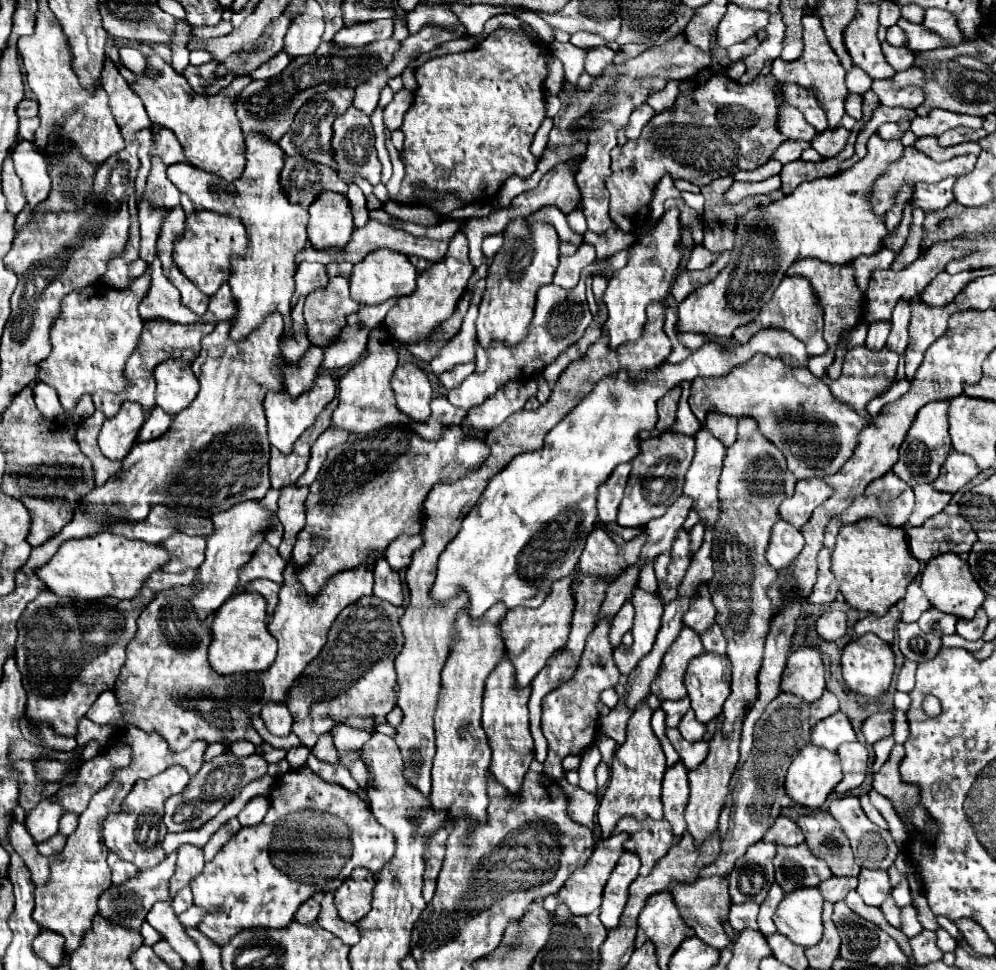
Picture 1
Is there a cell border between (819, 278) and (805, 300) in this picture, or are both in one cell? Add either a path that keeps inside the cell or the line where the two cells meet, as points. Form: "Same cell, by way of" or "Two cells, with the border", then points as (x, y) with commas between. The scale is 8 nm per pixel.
Two cells, with the border (785, 276), (801, 276), (810, 283), (811, 291), (814, 291), (818, 304), (823, 308), (824, 340), (828, 344), (829, 352)

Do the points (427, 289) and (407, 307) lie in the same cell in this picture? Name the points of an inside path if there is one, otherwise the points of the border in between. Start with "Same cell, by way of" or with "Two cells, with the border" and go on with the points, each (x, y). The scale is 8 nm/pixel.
Same cell, by way of (410, 314), (406, 308)

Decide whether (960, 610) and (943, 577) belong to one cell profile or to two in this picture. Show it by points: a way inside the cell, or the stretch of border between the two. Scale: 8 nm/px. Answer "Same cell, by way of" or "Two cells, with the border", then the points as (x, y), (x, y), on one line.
Same cell, by way of (970, 605)

